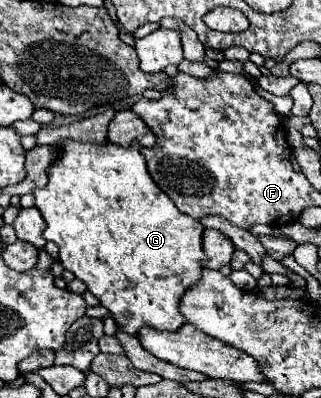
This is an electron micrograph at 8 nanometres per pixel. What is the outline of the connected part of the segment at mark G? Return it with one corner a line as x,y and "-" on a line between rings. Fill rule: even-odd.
62,138
54,144
54,150
56,150
56,158
48,166
48,184
42,190
34,190
32,194
36,198
36,208
40,210
42,218
46,220
44,238
54,242
60,248
62,266
66,270
74,272
74,276
80,278
88,286
88,290
100,300
100,304
110,310
110,314
116,318
118,326
122,326
128,334
136,336
140,326
152,326
156,330
176,330
176,328
180,328
186,320
182,318
182,314
178,310
178,300
180,300
180,296
184,294
186,288
190,288
194,282
200,280
200,268
202,268
200,262
206,258
204,252
202,252
204,226
198,220
192,220
190,216
176,212
176,206
172,204
172,200
168,200
168,196
164,192
160,192
160,188
156,188
156,182
152,180
152,176
148,176
140,148
120,148
116,144
106,144
106,142
94,144
94,142
82,142
82,140
74,140
74,138

